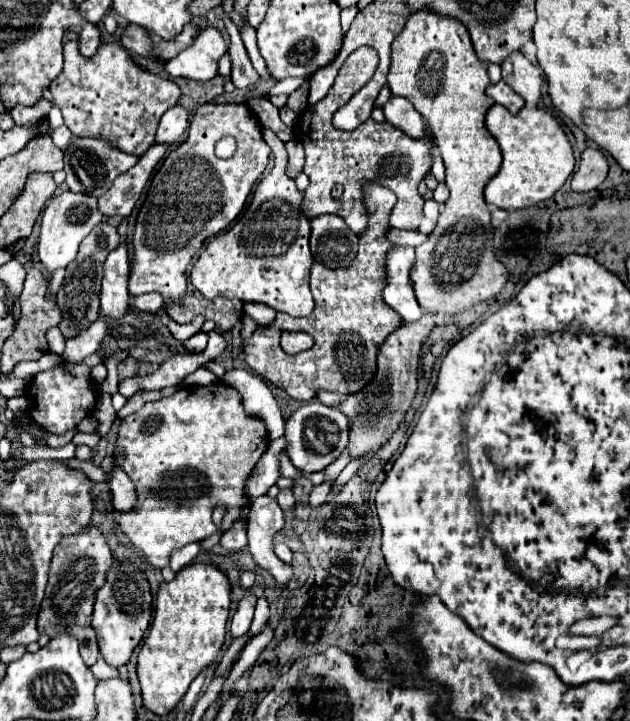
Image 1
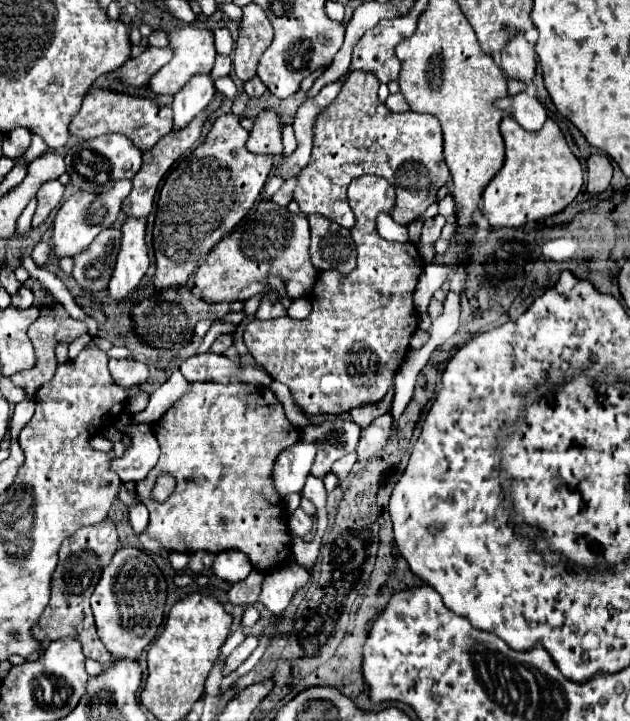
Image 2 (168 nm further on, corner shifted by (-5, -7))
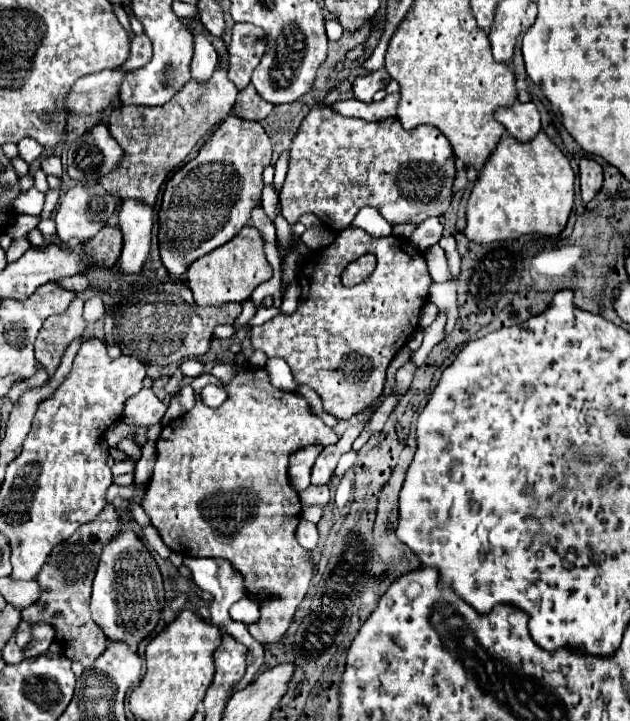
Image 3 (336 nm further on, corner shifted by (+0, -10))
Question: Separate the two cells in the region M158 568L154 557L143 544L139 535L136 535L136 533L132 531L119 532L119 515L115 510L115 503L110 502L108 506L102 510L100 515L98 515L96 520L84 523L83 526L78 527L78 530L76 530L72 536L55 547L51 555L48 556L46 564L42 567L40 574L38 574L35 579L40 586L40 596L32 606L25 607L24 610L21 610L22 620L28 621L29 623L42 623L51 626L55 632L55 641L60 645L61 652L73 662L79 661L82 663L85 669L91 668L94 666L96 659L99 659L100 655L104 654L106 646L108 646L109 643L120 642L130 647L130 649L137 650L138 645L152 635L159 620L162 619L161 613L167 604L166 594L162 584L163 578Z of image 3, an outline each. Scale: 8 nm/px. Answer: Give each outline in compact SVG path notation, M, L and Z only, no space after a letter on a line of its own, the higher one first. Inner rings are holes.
M110 502L96 520L84 523L72 536L55 547L35 579L40 586L39 598L32 606L21 610L22 620L51 626L61 652L73 662L82 663L85 669L94 666L96 659L104 654L109 644L100 627L92 620L91 588L101 553L118 533L119 515L115 503Z
M119 532L101 553L92 588L90 612L109 643L124 643L137 650L138 645L152 635L167 604L163 578L158 565L139 535Z

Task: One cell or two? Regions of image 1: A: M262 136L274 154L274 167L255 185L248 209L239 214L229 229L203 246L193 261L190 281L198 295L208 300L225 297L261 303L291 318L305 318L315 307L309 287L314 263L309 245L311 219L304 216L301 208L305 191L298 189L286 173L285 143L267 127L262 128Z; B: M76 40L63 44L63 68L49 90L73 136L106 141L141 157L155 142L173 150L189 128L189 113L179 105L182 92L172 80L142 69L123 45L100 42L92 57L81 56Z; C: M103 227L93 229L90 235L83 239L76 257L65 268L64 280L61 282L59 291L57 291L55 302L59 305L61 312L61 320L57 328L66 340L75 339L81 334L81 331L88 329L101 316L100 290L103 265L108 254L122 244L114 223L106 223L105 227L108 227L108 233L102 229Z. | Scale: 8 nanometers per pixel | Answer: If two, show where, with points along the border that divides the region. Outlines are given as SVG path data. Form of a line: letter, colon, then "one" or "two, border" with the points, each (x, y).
A: one
B: two, border (178, 105), (172, 106), (159, 119), (154, 135), (155, 141)
C: one

